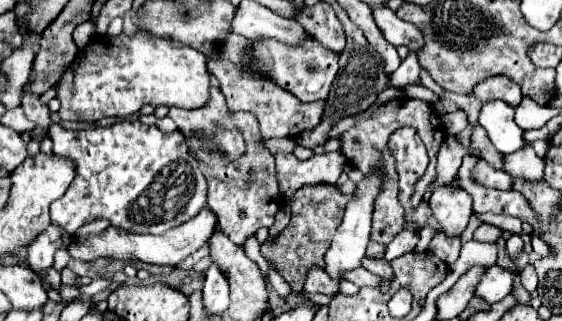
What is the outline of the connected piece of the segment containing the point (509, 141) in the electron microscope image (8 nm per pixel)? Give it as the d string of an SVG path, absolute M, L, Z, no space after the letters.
M487 101L481 107L479 123L487 131L491 143L499 153L513 153L525 145L523 129L519 129L513 121L515 109L501 101Z

